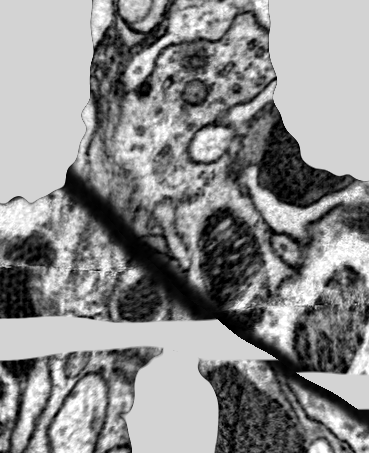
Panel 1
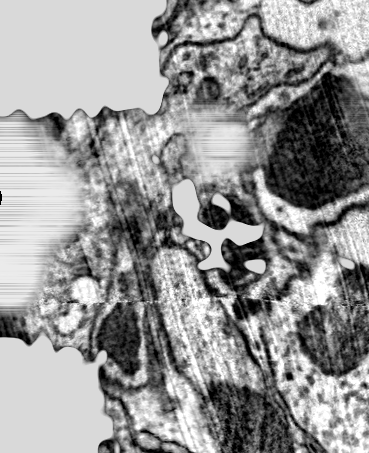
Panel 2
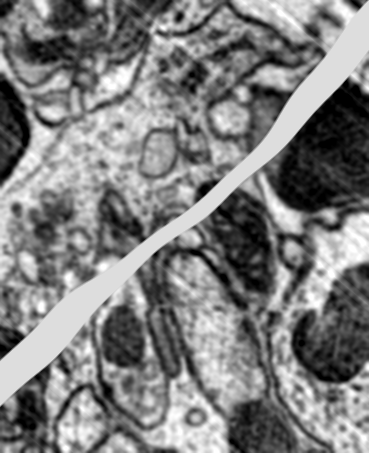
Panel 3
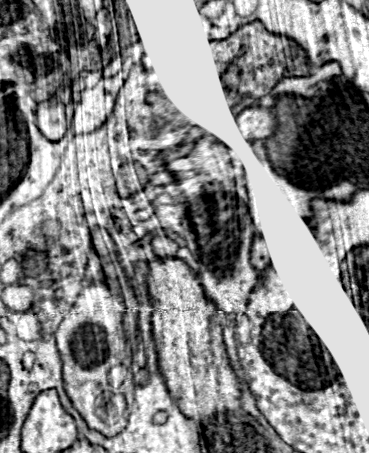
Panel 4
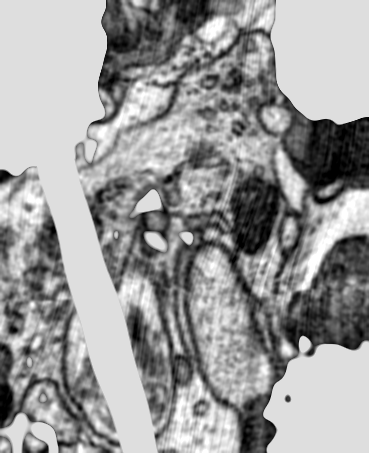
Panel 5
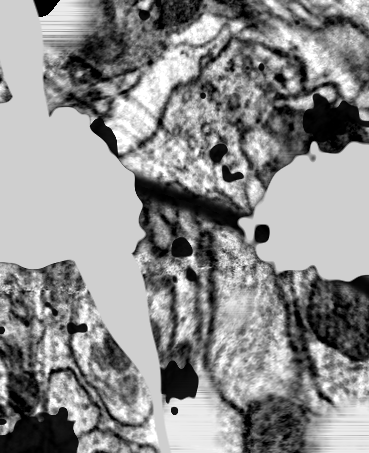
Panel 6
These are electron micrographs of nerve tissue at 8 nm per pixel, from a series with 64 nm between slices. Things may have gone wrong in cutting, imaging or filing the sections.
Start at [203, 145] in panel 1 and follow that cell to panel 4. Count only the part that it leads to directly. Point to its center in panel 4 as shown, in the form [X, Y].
[251, 124]

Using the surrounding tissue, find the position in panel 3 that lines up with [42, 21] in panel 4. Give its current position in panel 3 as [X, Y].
[36, 10]

